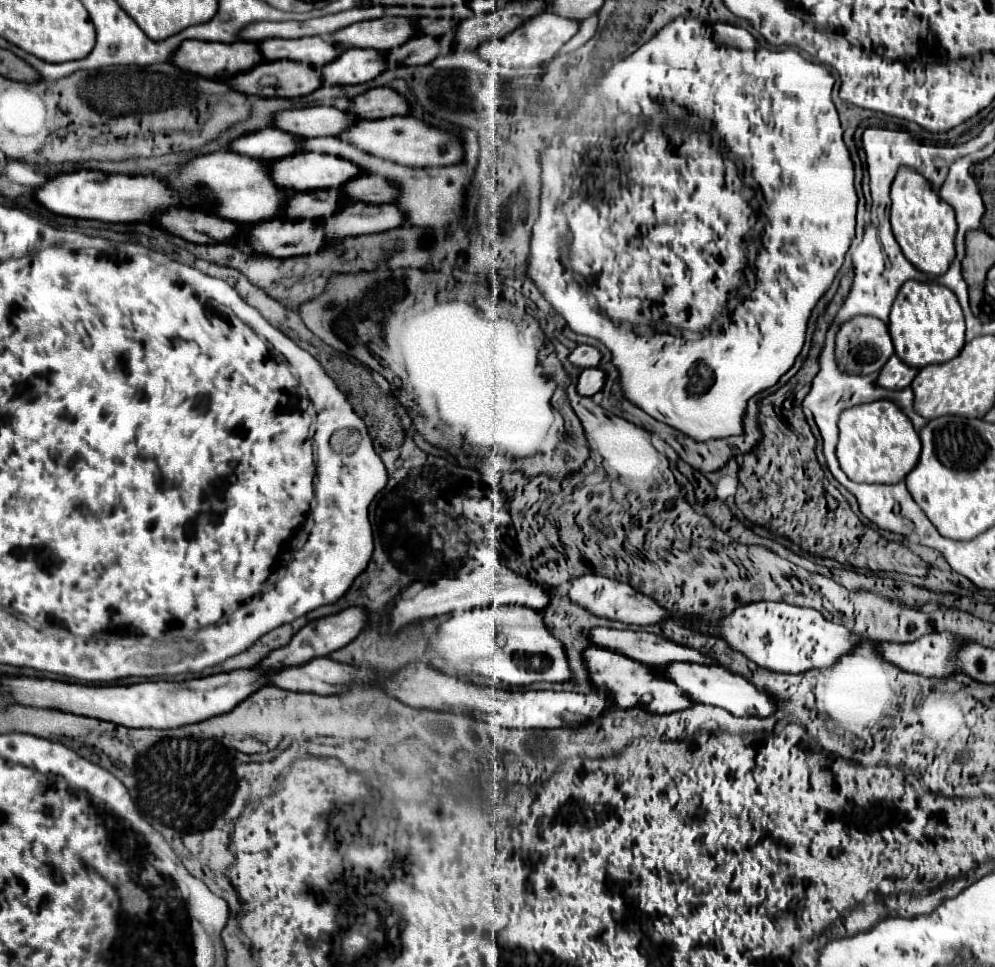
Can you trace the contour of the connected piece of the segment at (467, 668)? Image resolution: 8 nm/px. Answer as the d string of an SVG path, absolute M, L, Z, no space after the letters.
M488 606L468 612L454 612L432 638L428 664L464 676L468 672L494 676L508 686L526 686L532 682L570 682L574 672L568 664L564 644L550 634L538 610L526 606Z

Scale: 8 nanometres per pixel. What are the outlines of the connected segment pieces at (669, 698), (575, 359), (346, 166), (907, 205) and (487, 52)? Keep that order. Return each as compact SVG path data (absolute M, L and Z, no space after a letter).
M592 644L590 648L586 648L584 658L586 658L588 670L590 670L590 678L594 682L594 690L612 690L612 694L616 694L618 708L632 708L632 706L644 704L650 712L670 714L670 712L678 712L678 710L696 706L696 702L682 688L678 688L674 682L664 678L654 666L636 662L624 654L612 652L598 644Z
M578 346L570 354L570 362L580 368L594 368L600 364L600 360L602 360L602 354L594 346Z
M300 152L272 162L272 178L278 186L292 188L340 188L362 174L354 162L318 152Z
M900 168L892 182L892 210L890 222L896 242L902 248L906 260L920 272L940 276L948 270L954 254L956 218L952 206L948 206L930 186L930 182L910 168Z
M540 14L536 18L530 18L524 26L520 26L520 30L514 30L512 34L508 34L508 38L502 40L492 40L492 42L484 42L478 52L484 60L488 60L490 64L498 64L498 66L506 66L506 68L534 68L538 58L538 64L554 58L558 54L558 50L578 32L580 22L574 18L566 18L566 16L558 16L558 14Z

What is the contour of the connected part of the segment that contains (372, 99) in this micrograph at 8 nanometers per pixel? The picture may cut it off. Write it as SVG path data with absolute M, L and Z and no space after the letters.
M370 88L366 94L354 98L350 112L360 118L384 118L384 116L408 116L410 104L394 88Z

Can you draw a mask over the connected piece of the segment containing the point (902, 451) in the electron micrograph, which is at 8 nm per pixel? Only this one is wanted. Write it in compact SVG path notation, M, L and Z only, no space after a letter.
M876 400L848 408L838 420L840 442L836 446L836 458L842 472L852 482L868 484L898 484L916 466L920 458L920 438L912 428L912 422L890 400Z

